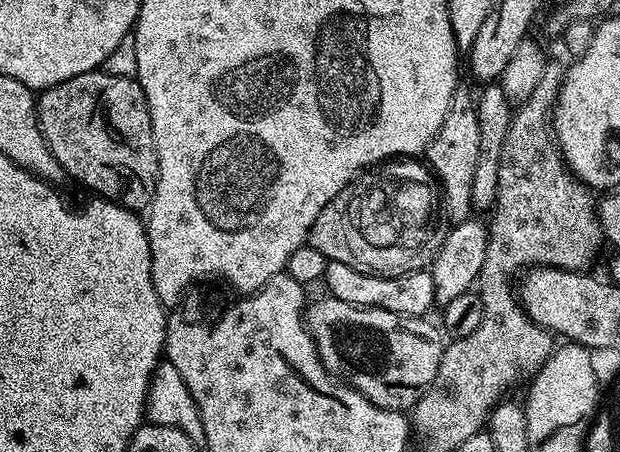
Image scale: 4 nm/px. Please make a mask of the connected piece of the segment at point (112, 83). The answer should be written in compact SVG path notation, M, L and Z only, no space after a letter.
M94 71L92 73L84 73L83 75L75 75L75 79L67 79L63 83L59 83L50 89L40 90L39 96L36 98L37 103L37 122L43 131L43 139L47 139L47 147L51 147L51 155L55 155L55 159L63 167L68 178L74 177L81 185L86 185L90 189L90 194L96 195L98 198L106 201L116 201L118 205L125 206L126 209L141 211L148 206L153 199L153 192L157 186L157 148L155 147L155 139L151 131L151 115L149 114L149 104L145 98L143 87L132 77L120 77L119 75L111 75L104 71Z

